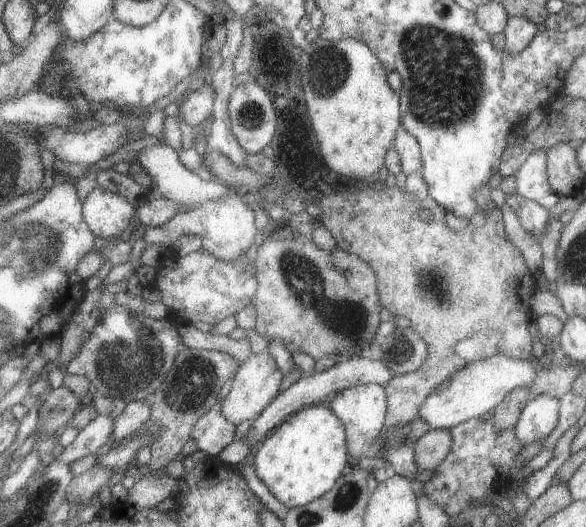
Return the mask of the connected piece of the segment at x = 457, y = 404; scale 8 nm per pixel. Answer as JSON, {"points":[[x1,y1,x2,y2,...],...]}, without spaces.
{"points":[[505,354,489,356,485,360,467,364,459,372,455,372,451,378,447,378,439,388,435,388,421,404,415,420,423,420,429,424,429,430,443,430,453,428,465,420,479,418,481,414,493,410,511,390,525,388,529,390,535,376,539,372,539,366,531,366,529,360,517,360,509,358]]}

